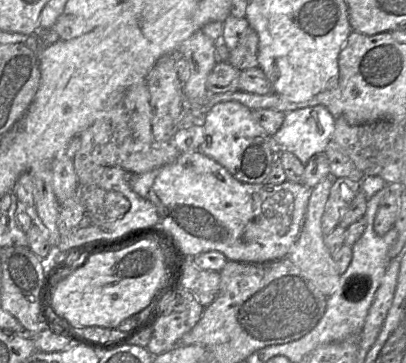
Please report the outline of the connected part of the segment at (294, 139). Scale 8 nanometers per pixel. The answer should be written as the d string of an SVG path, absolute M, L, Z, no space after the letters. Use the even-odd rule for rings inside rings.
M323 105L301 108L286 113L281 128L272 136L272 141L278 150L294 154L303 164L318 154L324 153L332 141L335 129L335 119Z

